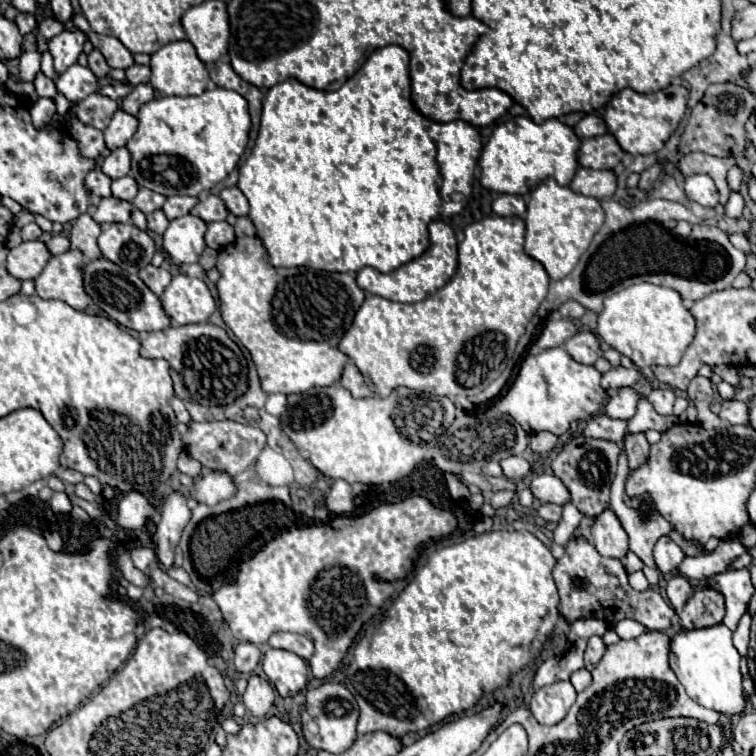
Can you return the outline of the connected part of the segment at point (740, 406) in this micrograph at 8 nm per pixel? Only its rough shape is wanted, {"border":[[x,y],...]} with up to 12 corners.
{"border":[[726,400],[718,414],[730,424],[746,424],[746,404]]}

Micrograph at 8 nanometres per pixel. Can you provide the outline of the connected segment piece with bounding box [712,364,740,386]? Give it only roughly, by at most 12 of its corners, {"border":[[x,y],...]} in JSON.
{"border":[[718,364],[712,372],[722,380],[738,386],[740,378],[734,366]]}

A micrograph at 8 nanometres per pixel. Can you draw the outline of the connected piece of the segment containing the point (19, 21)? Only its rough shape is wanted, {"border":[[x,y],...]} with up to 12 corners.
{"border":[[18,14],[14,22],[20,34],[28,34],[36,28],[34,14]]}

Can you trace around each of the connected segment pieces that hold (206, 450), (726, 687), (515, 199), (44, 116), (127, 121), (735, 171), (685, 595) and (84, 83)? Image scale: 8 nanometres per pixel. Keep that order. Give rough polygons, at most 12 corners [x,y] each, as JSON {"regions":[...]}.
{"regions":[[[190,420],[186,452],[236,476],[266,448],[260,428]],[[724,624],[676,630],[670,668],[704,708],[746,708]],[[500,194],[492,204],[498,216],[526,214],[522,196]],[[46,98],[30,108],[32,124],[44,128],[54,114],[56,104]],[[118,110],[104,130],[106,148],[116,150],[134,136],[136,118]],[[738,166],[728,172],[728,186],[732,190],[744,188],[744,174]],[[676,574],[666,586],[672,606],[680,610],[694,594],[692,582]],[[80,64],[70,66],[56,90],[72,104],[98,90],[98,80]]]}

